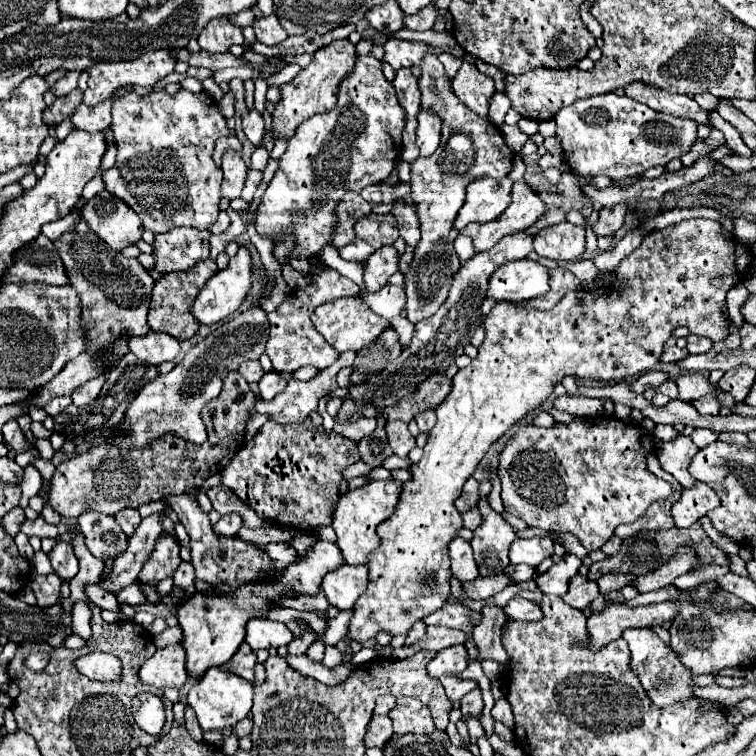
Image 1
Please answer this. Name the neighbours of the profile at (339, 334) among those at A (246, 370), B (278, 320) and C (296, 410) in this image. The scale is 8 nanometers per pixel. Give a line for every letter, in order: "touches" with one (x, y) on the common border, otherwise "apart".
A: apart
B: touches (314, 325)
C: touches (349, 350)

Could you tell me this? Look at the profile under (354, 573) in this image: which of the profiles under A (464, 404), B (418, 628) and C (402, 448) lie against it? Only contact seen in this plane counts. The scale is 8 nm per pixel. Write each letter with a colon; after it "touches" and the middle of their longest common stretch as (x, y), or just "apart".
A: touches (365, 588)
B: apart
C: apart

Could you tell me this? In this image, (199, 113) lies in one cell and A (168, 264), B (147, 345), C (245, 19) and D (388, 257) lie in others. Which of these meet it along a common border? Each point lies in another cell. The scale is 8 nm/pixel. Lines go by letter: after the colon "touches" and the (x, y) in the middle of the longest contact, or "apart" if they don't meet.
A: touches (183, 226)
B: apart
C: apart
D: apart

